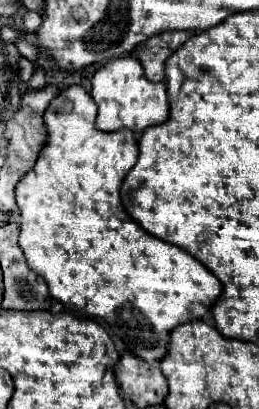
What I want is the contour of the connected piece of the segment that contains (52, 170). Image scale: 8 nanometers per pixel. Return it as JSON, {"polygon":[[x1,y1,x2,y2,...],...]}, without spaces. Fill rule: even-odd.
{"polygon":[[71,86,61,92,45,112,45,126,49,132,49,142,43,148,33,170,29,170,17,184,17,204,21,210,21,236,19,246,25,252,27,264,47,280,49,292,55,300,65,306,71,304,73,294,85,298,83,312,91,318,105,320,115,336,125,344,129,352,147,360,147,364,159,362,167,356,169,334,185,322,203,320,211,304,223,292,217,276,213,276,203,264,199,264,189,252,179,246,161,242,141,230,137,222,131,220,121,204,121,182,133,168,139,148,125,132,101,132,95,128,95,102,81,88],[71,102,71,112,63,110,63,104]]}

